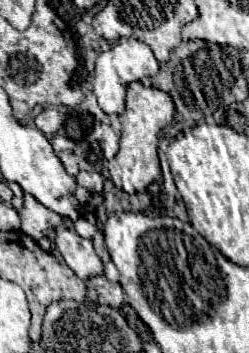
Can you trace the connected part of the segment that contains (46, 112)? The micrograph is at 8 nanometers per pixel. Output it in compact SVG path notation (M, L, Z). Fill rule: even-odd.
M43 108L37 116L35 116L35 126L45 134L45 136L51 136L55 134L59 128L61 128L63 120L59 116L59 112L55 108Z

